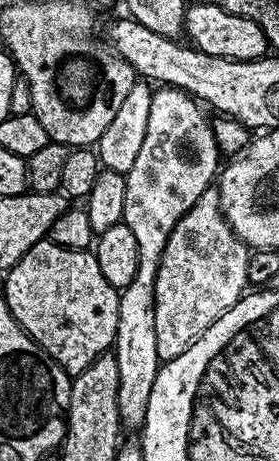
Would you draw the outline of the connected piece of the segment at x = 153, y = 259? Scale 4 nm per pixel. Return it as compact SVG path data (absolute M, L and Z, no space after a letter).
M159 88L152 93L149 108L149 128L145 132L145 140L141 144L141 152L137 152L137 160L133 160L133 168L129 168L125 184L125 212L123 222L133 232L137 240L139 263L137 276L128 286L119 290L117 304L117 336L113 353L117 360L117 412L124 431L138 431L145 420L145 412L149 408L149 392L153 392L153 380L157 380L157 372L161 365L157 356L157 320L153 320L155 311L155 281L157 268L161 264L161 252L165 252L165 244L169 240L169 232L197 204L197 200L207 189L212 187L221 170L221 155L215 139L214 125L203 115L204 107L196 99L183 90Z

